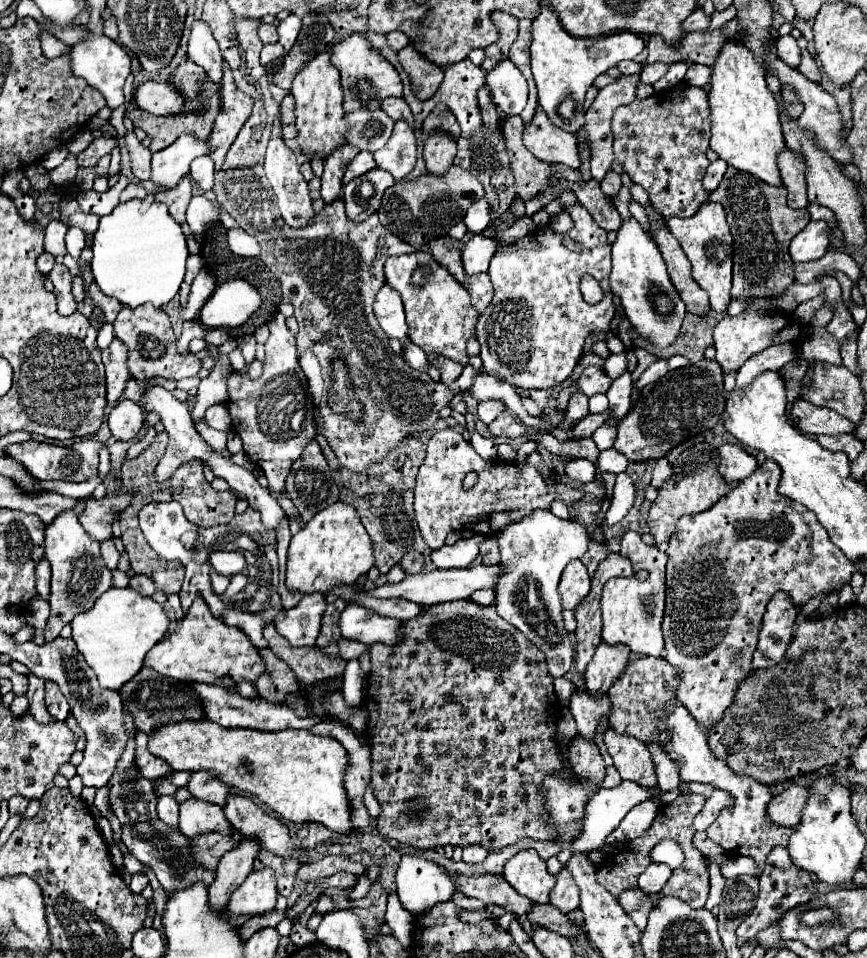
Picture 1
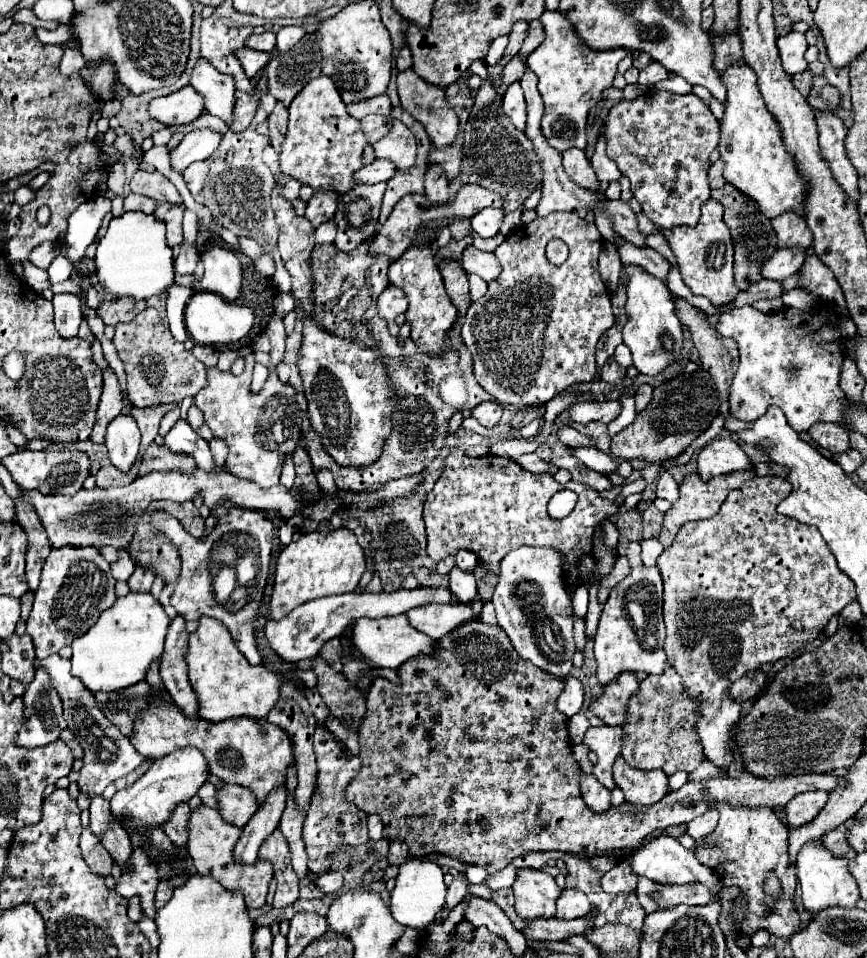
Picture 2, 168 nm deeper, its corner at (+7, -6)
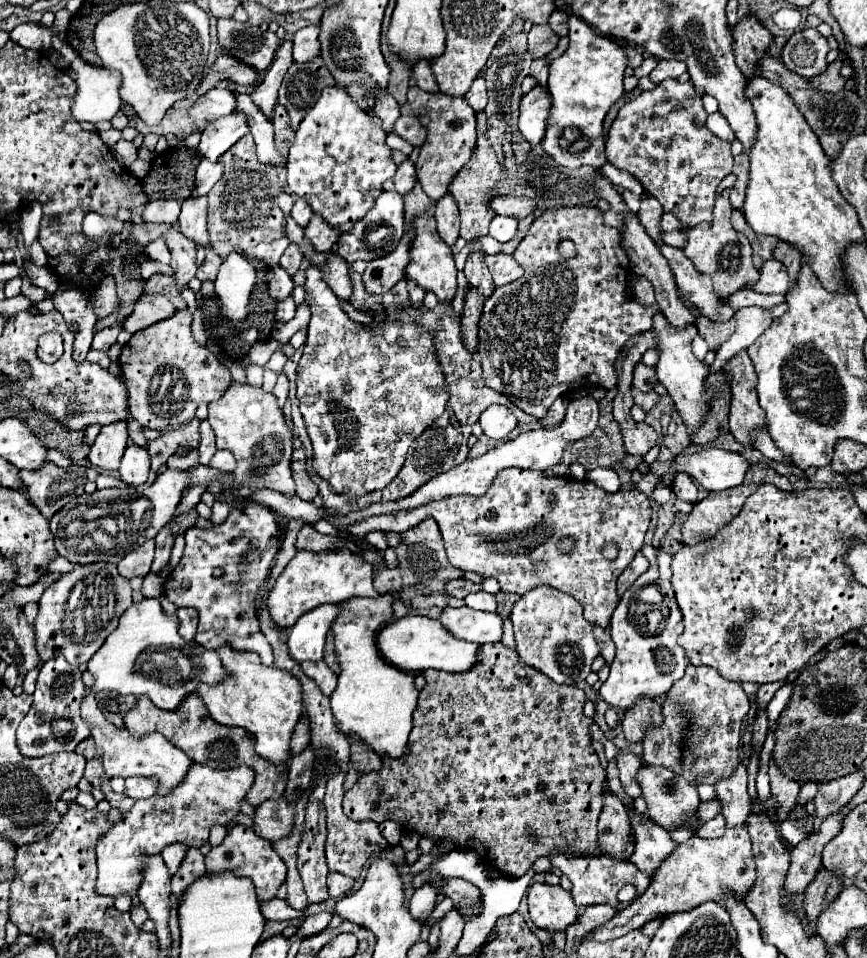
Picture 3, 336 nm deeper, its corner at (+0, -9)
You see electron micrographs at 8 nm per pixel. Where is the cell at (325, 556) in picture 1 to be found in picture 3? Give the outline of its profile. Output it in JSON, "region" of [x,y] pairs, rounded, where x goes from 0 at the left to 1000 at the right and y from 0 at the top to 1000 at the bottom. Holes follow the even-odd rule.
{"region":[[[344,574],[332,587],[328,597],[321,601],[311,622],[311,643],[321,653],[334,656],[355,637],[376,628],[399,628],[404,624],[436,624],[438,620],[429,612],[429,589],[404,574]]]}

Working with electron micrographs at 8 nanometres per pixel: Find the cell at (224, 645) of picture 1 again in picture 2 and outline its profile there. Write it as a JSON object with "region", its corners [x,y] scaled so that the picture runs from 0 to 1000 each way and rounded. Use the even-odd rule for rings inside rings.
{"region":[[[234,644],[230,648],[230,657],[218,663],[218,680],[213,688],[232,751],[260,753],[266,748],[292,748],[296,753],[306,753],[322,730],[322,717],[326,713],[324,707],[303,694],[287,694],[285,688],[276,684],[262,654],[250,646]]]}

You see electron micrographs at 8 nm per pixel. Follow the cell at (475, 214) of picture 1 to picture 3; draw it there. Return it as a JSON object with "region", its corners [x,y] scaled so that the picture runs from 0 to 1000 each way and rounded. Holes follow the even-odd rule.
{"region":[[[570,225],[565,232],[565,246],[574,253],[586,253],[597,242],[597,230],[586,225]]]}

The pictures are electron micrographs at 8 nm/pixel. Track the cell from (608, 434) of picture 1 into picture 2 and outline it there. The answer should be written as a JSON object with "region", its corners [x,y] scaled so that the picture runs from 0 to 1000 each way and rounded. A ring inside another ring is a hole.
{"region":[[[728,413],[728,416],[715,416],[715,420],[717,424],[716,431],[712,437],[702,444],[702,452],[705,452],[705,454],[709,454],[709,452],[714,452],[716,448],[721,448],[725,442],[730,442],[730,437],[734,435],[730,413]]]}

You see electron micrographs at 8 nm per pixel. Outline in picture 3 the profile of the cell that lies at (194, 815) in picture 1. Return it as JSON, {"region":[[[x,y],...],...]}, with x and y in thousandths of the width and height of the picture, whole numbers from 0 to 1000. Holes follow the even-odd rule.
{"region":[[[279,860],[265,862],[258,879],[254,883],[245,883],[235,898],[238,898],[238,910],[265,908],[265,910],[270,910],[275,914],[288,916],[293,921],[293,925],[295,925],[295,935],[298,935],[300,944],[311,942],[318,935],[318,929],[323,927],[323,923],[330,916],[330,902],[316,889],[314,881],[309,877],[298,875],[286,862],[279,862]]]}

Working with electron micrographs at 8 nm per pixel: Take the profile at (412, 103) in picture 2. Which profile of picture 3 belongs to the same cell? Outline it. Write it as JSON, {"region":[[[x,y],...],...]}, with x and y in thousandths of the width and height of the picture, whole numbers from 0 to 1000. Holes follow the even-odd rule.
{"region":[[[482,90],[471,92],[471,109],[480,123],[491,132],[494,144],[480,167],[482,188],[496,209],[505,209],[517,200],[519,186],[533,177],[549,154],[549,117],[535,102],[519,102],[517,98],[489,96]]]}

